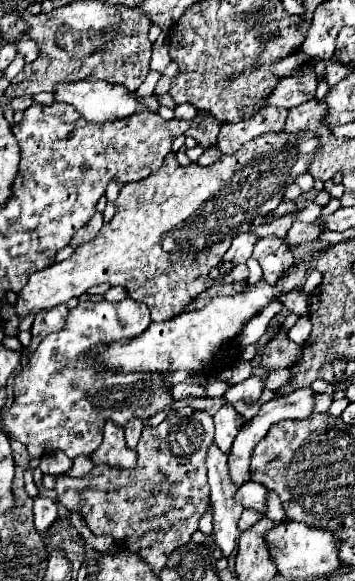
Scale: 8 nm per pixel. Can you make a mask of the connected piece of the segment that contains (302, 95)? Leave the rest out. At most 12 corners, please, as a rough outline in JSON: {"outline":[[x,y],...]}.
{"outline":[[312,69],[284,77],[266,105],[298,107],[316,93]]}

